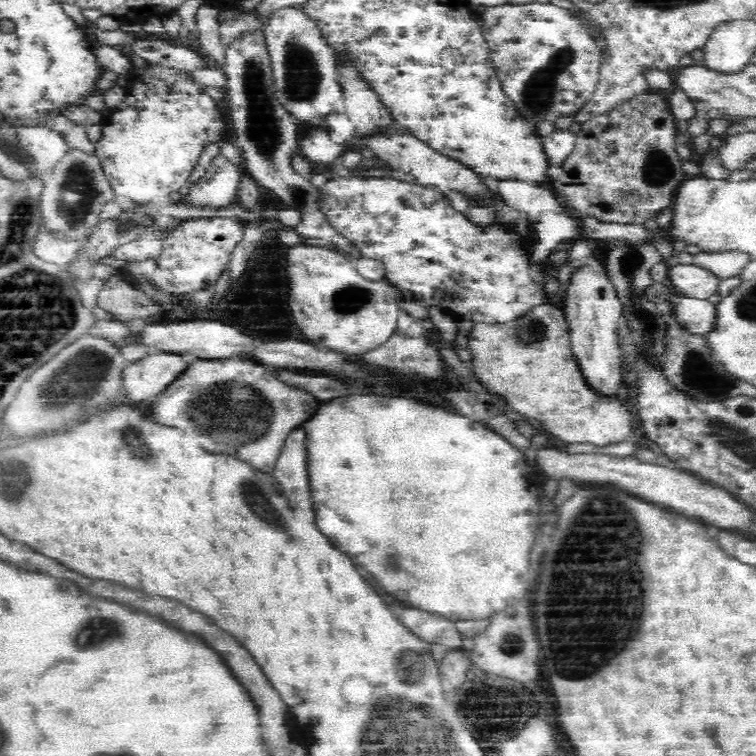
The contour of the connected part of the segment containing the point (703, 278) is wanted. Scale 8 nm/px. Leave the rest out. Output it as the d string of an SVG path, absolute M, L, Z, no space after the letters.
M671 265L668 280L686 297L708 300L718 294L721 278L699 266Z

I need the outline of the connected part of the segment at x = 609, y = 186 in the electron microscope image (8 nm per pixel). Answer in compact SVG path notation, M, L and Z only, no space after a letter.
M640 93L623 99L581 123L574 150L564 162L552 166L549 172L552 184L544 186L552 186L554 196L558 194L557 201L560 204L570 204L568 209L580 212L583 218L593 218L610 225L646 226L650 220L658 220L662 210L672 208L678 190L690 179L682 170L684 160L678 160L680 156L676 147L680 133L676 125L677 118L670 111L670 103L660 94Z

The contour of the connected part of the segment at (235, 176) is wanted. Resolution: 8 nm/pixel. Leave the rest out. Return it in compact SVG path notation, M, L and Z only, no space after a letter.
M219 154L198 180L192 192L186 196L189 206L228 208L237 204L239 176L238 168Z

